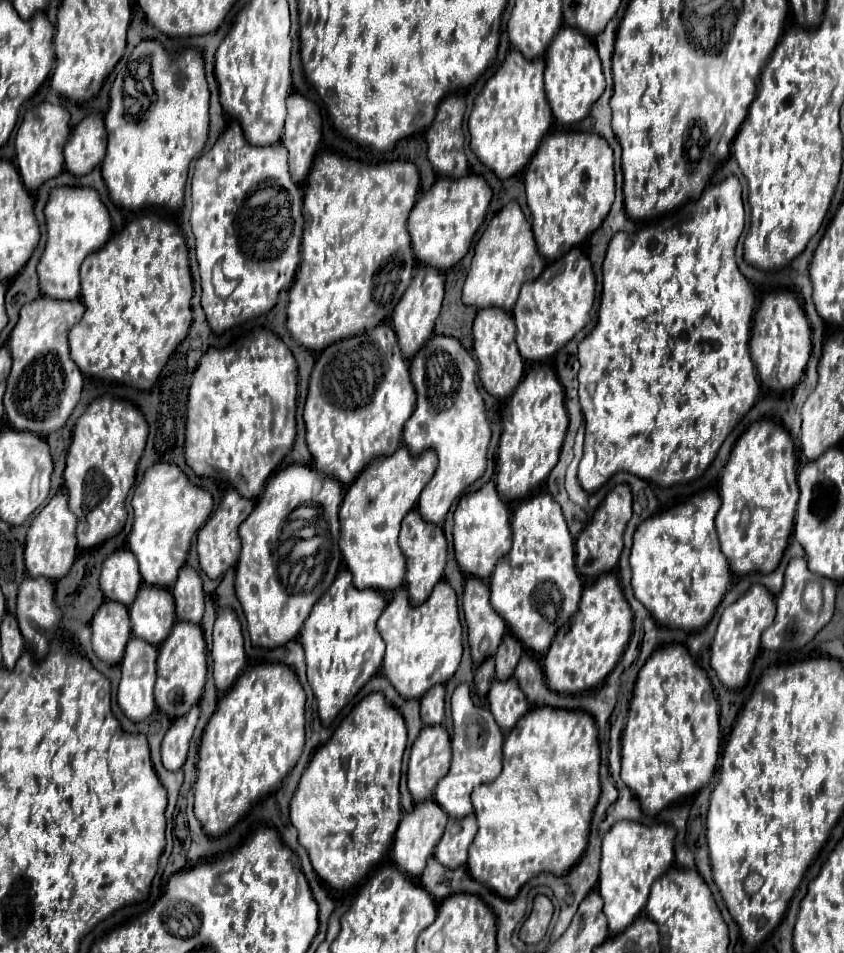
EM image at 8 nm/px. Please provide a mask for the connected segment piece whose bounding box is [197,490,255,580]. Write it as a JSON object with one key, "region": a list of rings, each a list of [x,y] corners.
{"region":[[[227,490],[219,508],[215,510],[215,514],[211,514],[211,518],[205,522],[205,526],[199,530],[197,536],[197,554],[199,554],[199,566],[201,570],[211,578],[219,578],[223,572],[227,572],[239,558],[239,550],[241,550],[241,542],[239,542],[239,526],[241,522],[251,514],[253,510],[253,502],[247,498],[241,498],[239,494],[235,494],[235,490]]]}

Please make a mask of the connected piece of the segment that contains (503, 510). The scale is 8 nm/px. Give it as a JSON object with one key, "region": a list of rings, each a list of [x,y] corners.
{"region":[[[487,482],[481,490],[467,494],[459,500],[455,510],[453,540],[455,540],[455,560],[461,572],[465,576],[489,580],[495,564],[507,554],[507,550],[511,550],[509,510],[499,498],[493,482]]]}

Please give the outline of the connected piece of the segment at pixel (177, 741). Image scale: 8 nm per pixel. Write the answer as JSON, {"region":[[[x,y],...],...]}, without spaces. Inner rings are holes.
{"region":[[[199,708],[191,710],[187,718],[177,718],[171,724],[169,732],[165,734],[163,744],[161,744],[161,756],[163,756],[163,766],[169,772],[177,772],[185,764],[189,744],[193,738],[193,730],[197,726],[197,718],[199,718]]]}

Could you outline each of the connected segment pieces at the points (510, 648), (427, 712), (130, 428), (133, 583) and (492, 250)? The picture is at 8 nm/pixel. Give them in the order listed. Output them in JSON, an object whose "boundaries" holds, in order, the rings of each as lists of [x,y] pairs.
{"boundaries":[[[[505,634],[497,654],[495,654],[495,678],[497,680],[509,680],[513,676],[513,670],[523,654],[523,646],[515,636]]],[[[433,686],[423,698],[421,698],[421,720],[425,726],[437,726],[443,722],[445,714],[445,688]]],[[[111,396],[97,398],[77,420],[73,442],[63,472],[69,508],[81,518],[77,528],[79,546],[91,550],[105,540],[117,536],[125,526],[125,498],[135,482],[137,462],[147,440],[147,422],[143,414]]],[[[121,548],[111,556],[107,556],[103,562],[99,582],[107,600],[121,602],[123,606],[131,606],[141,586],[139,566],[131,550]]],[[[511,202],[491,218],[487,230],[477,244],[471,270],[463,284],[463,302],[477,310],[501,308],[505,312],[511,312],[521,286],[525,282],[537,280],[539,274],[545,270],[545,264],[547,262],[543,262],[543,258],[539,258],[539,252],[535,250],[535,240],[527,218],[523,216],[519,204]]]]}

